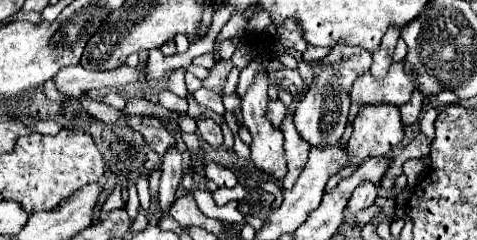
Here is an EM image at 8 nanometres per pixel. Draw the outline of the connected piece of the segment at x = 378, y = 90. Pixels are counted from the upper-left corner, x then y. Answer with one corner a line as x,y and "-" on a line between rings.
404,60
402,62
394,62
390,66
390,72
382,78
382,80
376,80
370,72
362,74
356,82
354,82
354,88
352,88
352,102
360,102
360,106
366,106
366,104
396,104
396,106
402,106
406,104
412,94
418,90
418,74
416,72
408,72
406,66
404,66

